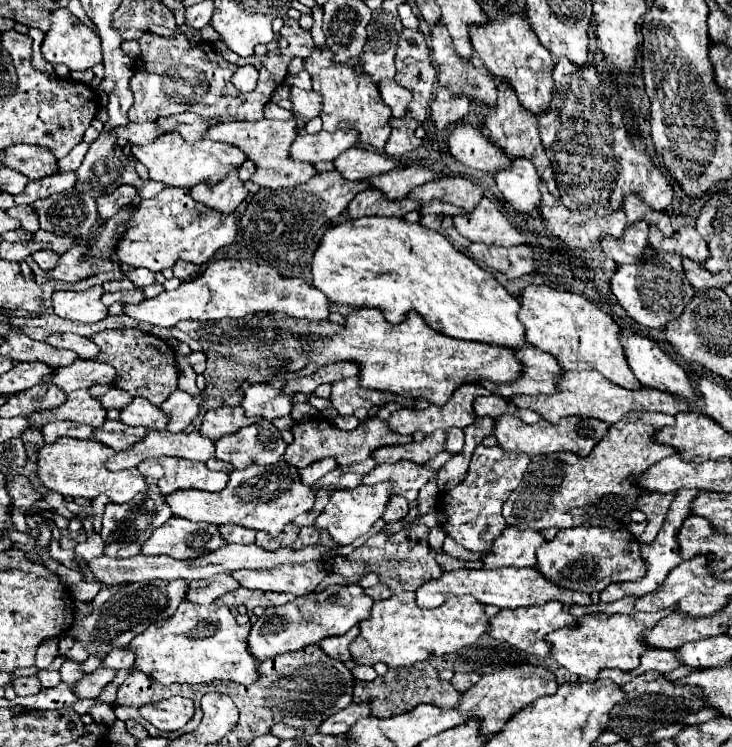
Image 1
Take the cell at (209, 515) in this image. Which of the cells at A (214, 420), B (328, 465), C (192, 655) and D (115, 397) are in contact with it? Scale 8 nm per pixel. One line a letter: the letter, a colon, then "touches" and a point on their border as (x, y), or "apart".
A: apart
B: touches (302, 480)
C: apart
D: apart

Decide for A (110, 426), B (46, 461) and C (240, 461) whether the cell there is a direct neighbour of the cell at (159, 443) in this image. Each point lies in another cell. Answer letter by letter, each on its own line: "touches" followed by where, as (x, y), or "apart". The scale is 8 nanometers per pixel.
A: touches (135, 444)
B: touches (117, 471)
C: touches (214, 448)

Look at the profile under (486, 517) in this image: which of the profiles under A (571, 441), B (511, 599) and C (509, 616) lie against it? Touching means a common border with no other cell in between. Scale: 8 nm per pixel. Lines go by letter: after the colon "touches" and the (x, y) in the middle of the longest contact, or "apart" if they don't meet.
A: touches (513, 451)
B: apart
C: apart

